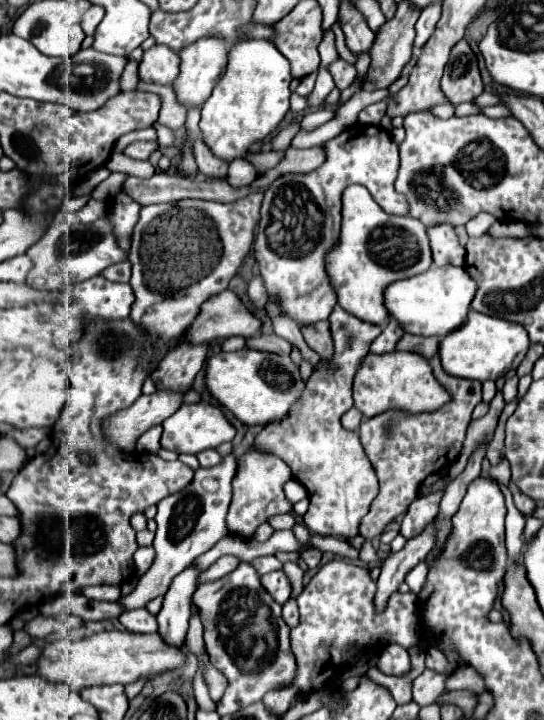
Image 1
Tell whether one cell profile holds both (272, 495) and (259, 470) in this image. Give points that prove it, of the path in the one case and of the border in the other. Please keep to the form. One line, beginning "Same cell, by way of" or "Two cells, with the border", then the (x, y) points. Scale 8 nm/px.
Same cell, by way of (270, 495)

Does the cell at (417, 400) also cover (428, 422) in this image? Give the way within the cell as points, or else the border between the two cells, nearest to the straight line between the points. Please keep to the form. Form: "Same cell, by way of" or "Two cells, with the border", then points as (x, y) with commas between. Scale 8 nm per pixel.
Two cells, with the border (392, 410), (396, 408), (404, 411), (409, 411), (409, 414), (420, 414), (425, 412), (437, 411), (440, 407), (445, 406), (445, 404), (449, 401)

